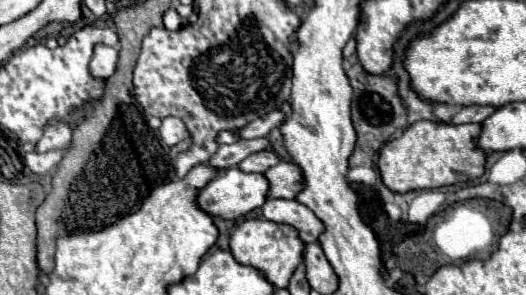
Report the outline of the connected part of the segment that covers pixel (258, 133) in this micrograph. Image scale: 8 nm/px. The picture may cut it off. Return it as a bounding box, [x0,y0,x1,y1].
[231,110,285,140]

